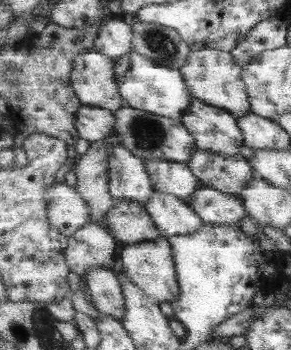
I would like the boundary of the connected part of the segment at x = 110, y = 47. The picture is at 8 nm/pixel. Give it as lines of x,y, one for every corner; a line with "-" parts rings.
109,16
102,24
95,49
110,57
115,63
133,53
133,25
125,23
121,16

